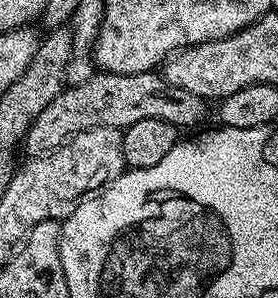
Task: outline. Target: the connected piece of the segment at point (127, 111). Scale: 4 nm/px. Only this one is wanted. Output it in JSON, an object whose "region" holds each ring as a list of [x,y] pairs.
{"region":[[[96,72],[83,84],[68,85],[33,120],[33,124],[23,137],[22,149],[27,149],[30,157],[41,157],[42,154],[53,153],[61,145],[65,145],[78,133],[87,129],[113,126],[126,128],[129,124],[137,124],[137,120],[169,120],[169,124],[180,128],[191,126],[203,118],[204,99],[193,96],[193,92],[185,92],[185,88],[177,88],[163,79],[162,73],[146,74],[108,74]]]}

